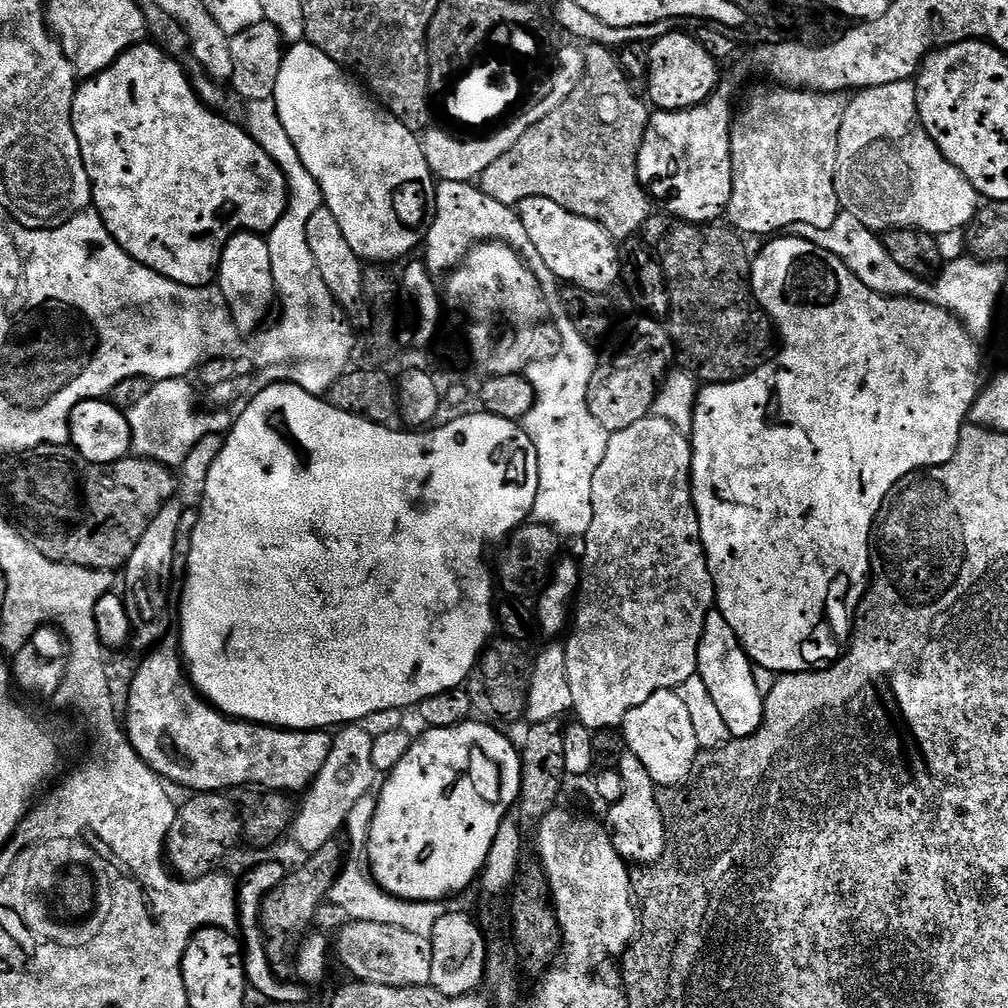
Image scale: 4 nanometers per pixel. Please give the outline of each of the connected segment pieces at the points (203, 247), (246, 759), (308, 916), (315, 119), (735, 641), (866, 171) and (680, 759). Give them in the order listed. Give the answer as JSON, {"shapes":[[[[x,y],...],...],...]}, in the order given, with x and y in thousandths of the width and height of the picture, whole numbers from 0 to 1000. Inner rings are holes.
{"shapes":[[[[140,42],[126,48],[108,67],[84,78],[76,86],[75,96],[71,102],[73,133],[77,137],[83,168],[91,182],[91,202],[94,209],[98,210],[105,228],[109,228],[109,232],[117,240],[117,244],[121,244],[121,248],[125,248],[125,252],[129,252],[138,262],[144,262],[149,268],[181,284],[205,286],[215,277],[218,253],[222,241],[229,234],[236,230],[265,232],[278,219],[280,212],[286,207],[286,182],[280,169],[272,161],[272,157],[268,157],[268,153],[264,153],[264,149],[256,145],[253,134],[249,130],[241,131],[236,124],[221,119],[218,113],[201,103],[194,96],[194,88],[190,85],[188,72],[185,73],[179,68],[179,63],[175,61],[178,59],[172,58],[162,47],[147,43]]],[[[164,626],[158,639],[144,651],[147,652],[136,661],[131,671],[131,680],[127,683],[127,699],[121,702],[121,714],[125,719],[129,740],[133,740],[137,752],[141,752],[141,756],[145,756],[151,766],[156,766],[160,774],[168,779],[176,778],[179,782],[190,782],[187,784],[191,787],[222,786],[253,780],[295,788],[309,782],[319,760],[323,760],[323,752],[327,752],[329,730],[324,725],[295,726],[289,722],[267,722],[265,718],[236,714],[217,706],[195,687],[188,674],[178,626]]],[[[331,831],[324,833],[317,841],[307,846],[306,853],[291,866],[290,864],[285,866],[277,879],[266,885],[261,893],[258,917],[265,930],[263,934],[265,948],[268,950],[269,960],[274,968],[284,970],[289,967],[293,957],[293,947],[290,942],[293,935],[311,915],[315,901],[319,895],[324,894],[327,884],[334,878],[333,873],[337,867],[339,853],[339,841],[334,835],[335,833]]],[[[294,42],[290,49],[281,53],[278,68],[276,69],[276,81],[274,82],[274,114],[277,126],[284,129],[288,136],[288,141],[292,142],[296,149],[297,156],[300,157],[304,169],[308,170],[312,179],[315,181],[317,191],[321,193],[320,205],[325,206],[327,212],[335,220],[335,225],[339,228],[339,233],[347,242],[347,247],[361,260],[368,260],[373,264],[388,263],[388,258],[397,258],[400,254],[405,254],[413,245],[415,247],[422,241],[422,234],[425,231],[426,222],[429,221],[430,207],[433,204],[434,180],[431,178],[427,165],[423,161],[423,153],[418,136],[412,131],[408,131],[391,113],[386,111],[380,103],[374,101],[342,68],[336,63],[332,63],[319,50],[315,50],[305,42]]],[[[713,607],[702,608],[698,628],[692,641],[692,669],[696,677],[700,677],[700,685],[704,685],[704,692],[708,692],[716,713],[720,715],[723,731],[735,734],[752,724],[758,711],[758,690],[756,683],[750,680],[748,660],[738,648],[734,634],[728,629],[724,617]]],[[[905,79],[895,81],[883,81],[879,85],[867,85],[850,90],[841,100],[839,117],[835,117],[835,129],[831,133],[831,165],[827,173],[827,185],[831,192],[831,200],[834,207],[841,210],[846,218],[864,230],[876,232],[879,230],[890,230],[892,226],[909,226],[912,230],[922,230],[923,233],[931,235],[940,230],[959,227],[960,221],[968,214],[974,202],[974,195],[965,185],[964,180],[959,179],[954,172],[947,167],[935,153],[935,149],[923,137],[913,119],[913,110],[909,100],[909,85]]],[[[674,686],[645,688],[637,700],[629,700],[629,704],[621,708],[617,725],[622,745],[629,747],[633,756],[645,764],[645,772],[656,783],[666,784],[678,779],[687,769],[687,757],[690,755],[695,740],[692,732],[688,732],[688,719]]]]}

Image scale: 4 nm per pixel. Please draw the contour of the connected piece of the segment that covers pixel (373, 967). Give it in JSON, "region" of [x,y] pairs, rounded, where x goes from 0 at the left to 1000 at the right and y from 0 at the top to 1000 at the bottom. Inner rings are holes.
{"region":[[[350,913],[343,916],[333,933],[337,952],[354,973],[388,980],[420,980],[428,974],[429,934],[419,927],[407,927],[393,918]]]}

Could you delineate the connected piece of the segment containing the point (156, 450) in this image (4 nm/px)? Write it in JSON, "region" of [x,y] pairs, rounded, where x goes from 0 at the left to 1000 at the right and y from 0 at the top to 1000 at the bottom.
{"region":[[[183,375],[175,377],[156,377],[151,382],[149,391],[137,399],[137,403],[126,406],[125,412],[129,419],[129,431],[131,432],[131,448],[141,456],[156,456],[166,464],[179,466],[179,463],[190,452],[190,447],[198,440],[201,433],[206,433],[209,429],[225,430],[228,425],[228,417],[221,413],[221,408],[211,408],[209,413],[206,409],[197,409],[194,406],[194,389],[187,382],[188,378]]]}

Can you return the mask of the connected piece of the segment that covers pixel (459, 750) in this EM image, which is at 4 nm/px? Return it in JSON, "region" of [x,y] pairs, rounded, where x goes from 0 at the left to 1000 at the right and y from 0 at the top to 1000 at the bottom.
{"region":[[[465,716],[446,720],[445,722],[425,722],[416,731],[410,733],[407,744],[403,744],[403,752],[391,760],[391,764],[384,767],[381,779],[378,777],[377,791],[373,794],[373,803],[369,806],[369,818],[365,821],[365,853],[369,856],[368,872],[377,878],[381,885],[392,889],[396,893],[405,894],[443,894],[443,889],[452,889],[460,885],[468,876],[473,876],[474,870],[480,864],[480,857],[486,847],[486,839],[490,839],[490,831],[494,827],[494,819],[498,819],[500,813],[505,813],[504,806],[513,801],[518,780],[518,760],[516,759],[516,743],[504,730],[495,726],[495,721],[484,716],[472,718]]]}

